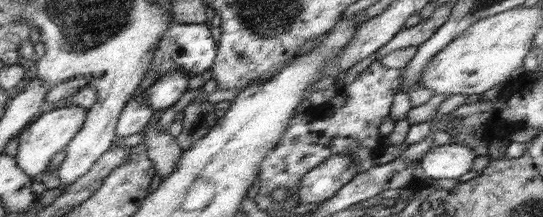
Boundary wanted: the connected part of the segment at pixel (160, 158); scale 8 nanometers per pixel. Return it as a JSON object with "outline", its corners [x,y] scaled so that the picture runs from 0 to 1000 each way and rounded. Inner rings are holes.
{"outline":[[[289,535],[278,567],[282,585],[267,613],[263,659],[271,668],[273,724],[282,742],[287,802],[300,829],[322,783],[339,691],[309,608],[287,604],[291,558]]]}

